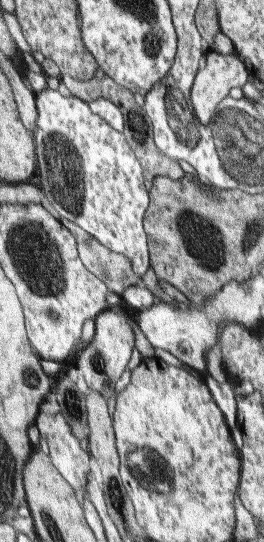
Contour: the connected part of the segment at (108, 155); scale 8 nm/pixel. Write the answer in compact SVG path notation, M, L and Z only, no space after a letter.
M46 88L35 93L39 183L41 193L57 213L93 235L103 246L129 257L133 271L143 276L150 253L143 231L143 215L148 211L150 193L143 185L142 164L126 136L89 109L88 101L65 97Z

